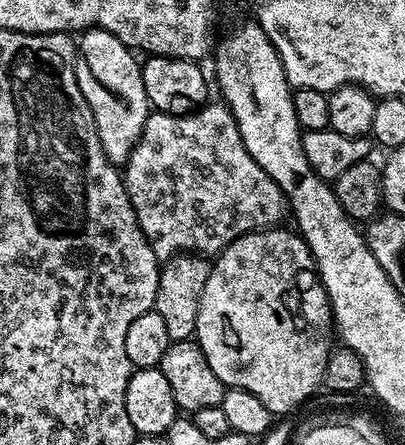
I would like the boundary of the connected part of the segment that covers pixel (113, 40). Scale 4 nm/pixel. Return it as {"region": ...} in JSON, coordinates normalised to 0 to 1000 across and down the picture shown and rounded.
{"region":[[[225,61],[195,79],[188,94],[188,157],[195,200],[232,256],[235,290],[242,292],[242,315],[262,339],[262,351],[277,369],[301,373],[314,366],[328,330],[348,308],[358,288],[360,265],[373,258],[375,240],[360,220],[358,187],[351,184],[348,142],[331,130],[333,119],[314,108],[286,79],[249,63]]]}

